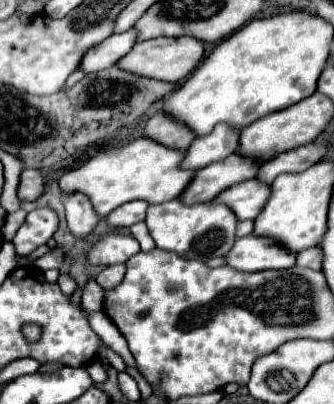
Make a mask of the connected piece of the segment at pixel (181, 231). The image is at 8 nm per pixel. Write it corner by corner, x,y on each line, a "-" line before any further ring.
179,198
161,202
161,204
151,204
147,210
145,222
149,226
149,232
151,232
157,248
177,252
179,256
185,256
189,260
195,258
201,262
207,262
217,256
225,256
237,240
235,228
239,224
235,212
225,204
197,202
197,204
187,206

